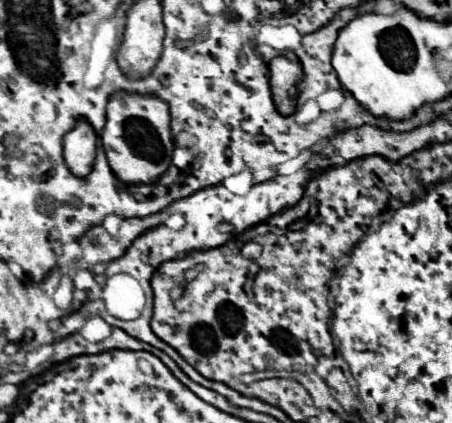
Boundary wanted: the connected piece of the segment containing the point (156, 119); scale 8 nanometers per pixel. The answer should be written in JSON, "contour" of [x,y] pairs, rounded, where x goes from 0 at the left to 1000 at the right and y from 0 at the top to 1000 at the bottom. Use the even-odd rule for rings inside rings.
{"contour":[[[259,220],[237,248],[237,291],[223,314],[228,352],[254,418],[277,437],[334,437],[378,390],[383,324],[374,310],[369,243],[338,225],[277,225]]]}

